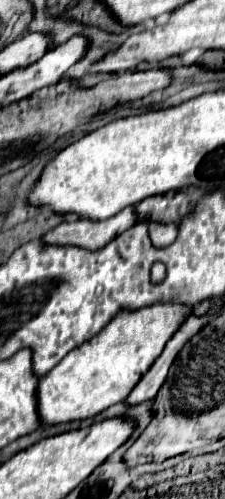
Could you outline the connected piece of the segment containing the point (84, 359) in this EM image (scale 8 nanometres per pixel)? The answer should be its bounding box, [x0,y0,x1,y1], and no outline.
[37,303,191,425]

